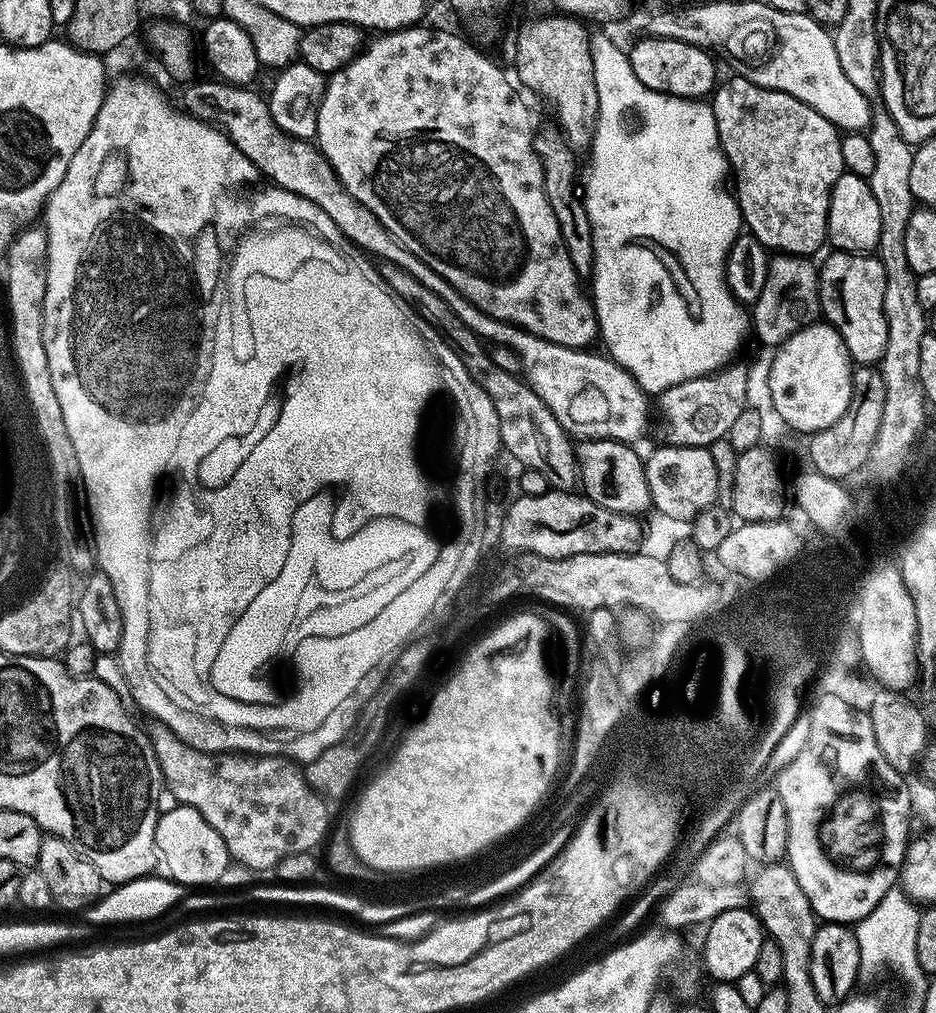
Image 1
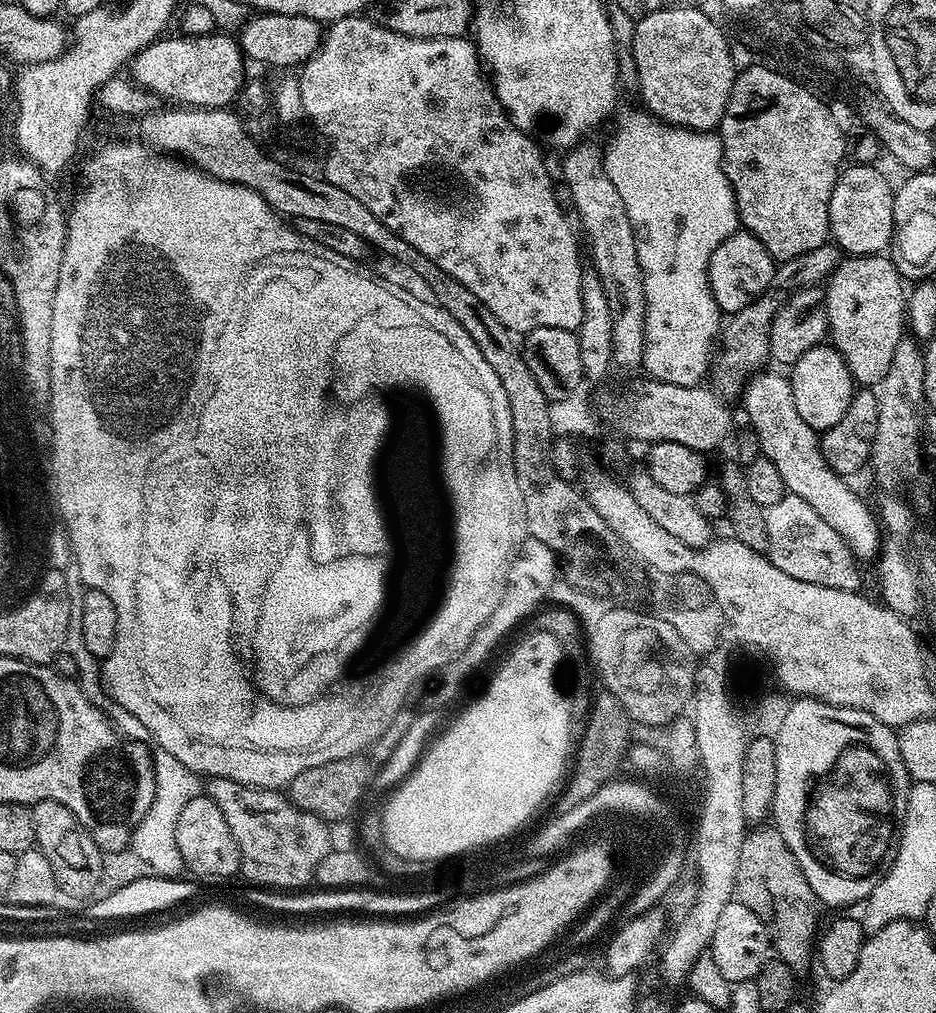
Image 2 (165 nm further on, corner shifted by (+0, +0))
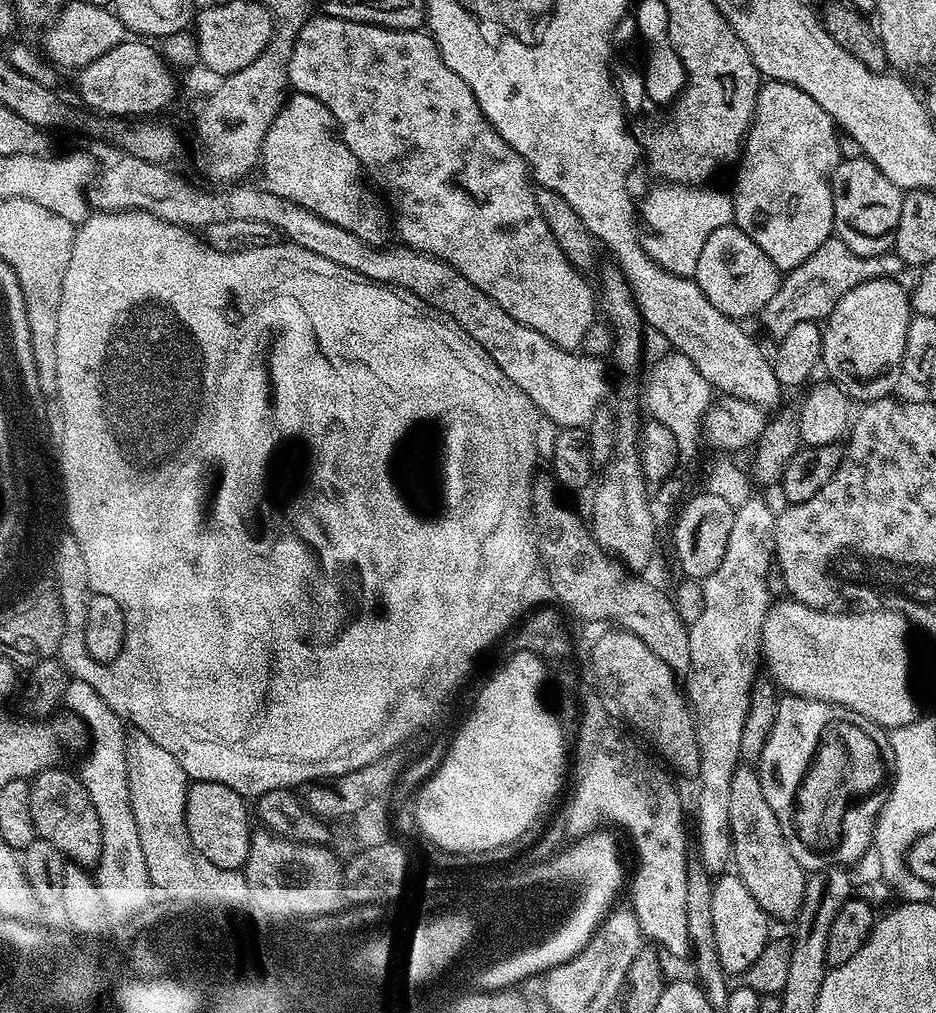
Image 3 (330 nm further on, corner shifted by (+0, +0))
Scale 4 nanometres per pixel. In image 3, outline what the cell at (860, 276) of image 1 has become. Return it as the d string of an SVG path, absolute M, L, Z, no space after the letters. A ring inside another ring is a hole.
M886 277L874 278L872 281L862 282L854 286L849 293L844 294L838 306L828 315L823 325L824 355L822 368L829 372L831 379L853 401L867 402L869 400L883 400L896 388L896 383L902 380L901 364L903 350L907 342L907 326L914 315L910 303L910 292L907 287L900 285L899 279Z

